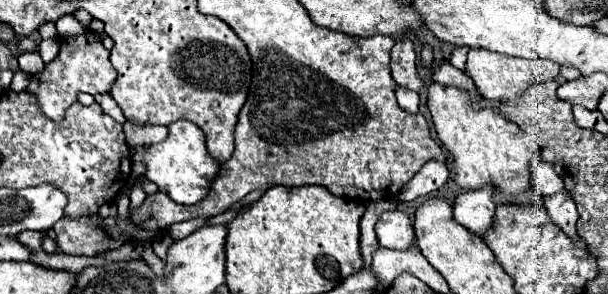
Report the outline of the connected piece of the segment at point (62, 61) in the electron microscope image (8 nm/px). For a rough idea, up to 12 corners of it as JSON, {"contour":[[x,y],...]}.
{"contour":[[96,32],[68,36],[28,92],[54,122],[116,70]]}

